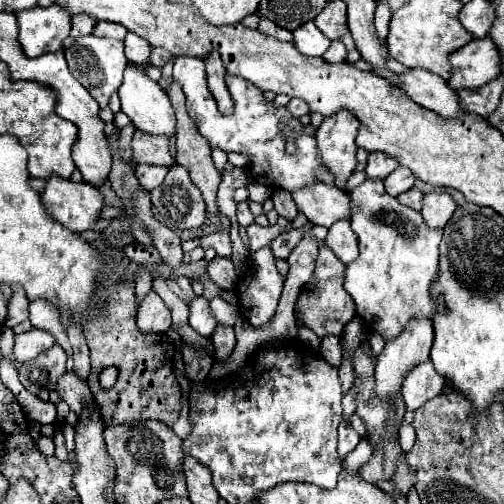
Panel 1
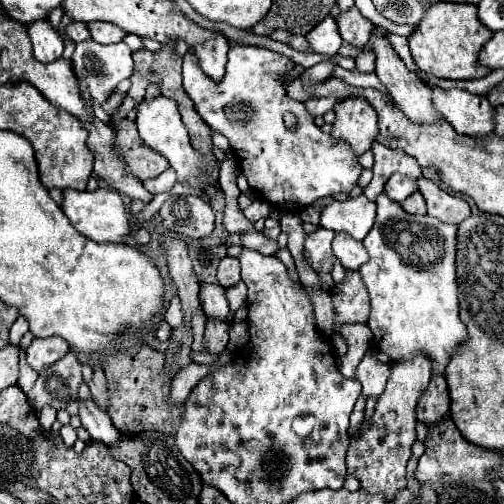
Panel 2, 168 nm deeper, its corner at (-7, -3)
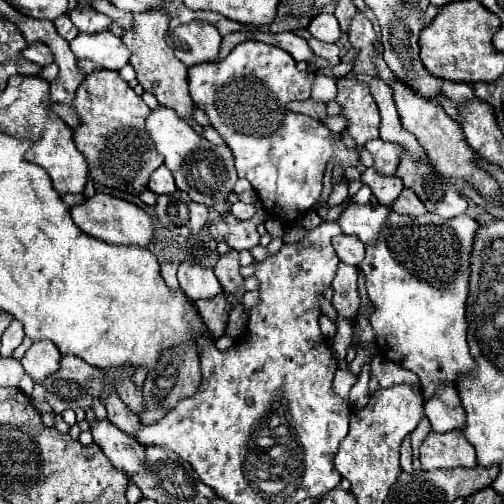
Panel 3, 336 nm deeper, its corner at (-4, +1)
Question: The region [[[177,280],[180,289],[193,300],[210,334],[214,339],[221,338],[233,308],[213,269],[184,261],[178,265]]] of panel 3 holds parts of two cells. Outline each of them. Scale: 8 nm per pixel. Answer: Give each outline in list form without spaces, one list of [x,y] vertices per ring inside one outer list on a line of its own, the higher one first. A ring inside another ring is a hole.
[[[184,261],[178,265],[177,280],[180,289],[193,302],[210,299],[222,294],[223,289],[213,269]]]
[[[223,291],[214,298],[193,302],[193,305],[196,305],[204,325],[214,339],[221,338],[225,334],[230,311],[233,310],[232,304],[227,300],[227,293]]]

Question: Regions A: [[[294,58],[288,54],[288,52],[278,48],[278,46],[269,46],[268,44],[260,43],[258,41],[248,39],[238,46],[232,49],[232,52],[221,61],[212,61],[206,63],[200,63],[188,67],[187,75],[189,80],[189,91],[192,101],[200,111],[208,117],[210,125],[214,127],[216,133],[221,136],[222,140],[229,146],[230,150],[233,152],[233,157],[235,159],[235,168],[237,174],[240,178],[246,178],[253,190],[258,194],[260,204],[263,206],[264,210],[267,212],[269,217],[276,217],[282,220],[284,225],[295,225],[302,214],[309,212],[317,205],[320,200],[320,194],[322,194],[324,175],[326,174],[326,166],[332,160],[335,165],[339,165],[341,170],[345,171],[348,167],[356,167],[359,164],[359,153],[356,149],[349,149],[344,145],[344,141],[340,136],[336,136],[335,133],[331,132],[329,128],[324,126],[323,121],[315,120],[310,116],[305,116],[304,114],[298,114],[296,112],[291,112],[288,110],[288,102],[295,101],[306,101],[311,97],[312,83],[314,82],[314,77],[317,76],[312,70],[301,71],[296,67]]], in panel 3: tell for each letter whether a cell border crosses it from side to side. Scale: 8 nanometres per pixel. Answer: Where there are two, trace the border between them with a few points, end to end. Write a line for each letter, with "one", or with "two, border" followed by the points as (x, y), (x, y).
A: one

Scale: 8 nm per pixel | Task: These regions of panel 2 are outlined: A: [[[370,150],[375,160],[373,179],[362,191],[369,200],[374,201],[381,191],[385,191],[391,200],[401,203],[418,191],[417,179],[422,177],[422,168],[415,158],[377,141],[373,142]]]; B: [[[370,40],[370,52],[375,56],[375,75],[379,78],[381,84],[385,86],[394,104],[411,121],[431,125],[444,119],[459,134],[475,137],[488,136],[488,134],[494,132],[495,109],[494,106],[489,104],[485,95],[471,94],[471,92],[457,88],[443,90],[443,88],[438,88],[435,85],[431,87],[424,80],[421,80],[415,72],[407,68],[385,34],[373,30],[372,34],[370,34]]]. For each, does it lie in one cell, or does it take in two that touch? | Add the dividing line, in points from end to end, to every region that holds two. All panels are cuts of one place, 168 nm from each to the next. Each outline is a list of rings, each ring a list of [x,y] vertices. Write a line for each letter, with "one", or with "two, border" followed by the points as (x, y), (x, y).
A: two, border (416, 179), (403, 173), (395, 172), (384, 183), (384, 190)
B: two, border (430, 86), (431, 103), (442, 118)

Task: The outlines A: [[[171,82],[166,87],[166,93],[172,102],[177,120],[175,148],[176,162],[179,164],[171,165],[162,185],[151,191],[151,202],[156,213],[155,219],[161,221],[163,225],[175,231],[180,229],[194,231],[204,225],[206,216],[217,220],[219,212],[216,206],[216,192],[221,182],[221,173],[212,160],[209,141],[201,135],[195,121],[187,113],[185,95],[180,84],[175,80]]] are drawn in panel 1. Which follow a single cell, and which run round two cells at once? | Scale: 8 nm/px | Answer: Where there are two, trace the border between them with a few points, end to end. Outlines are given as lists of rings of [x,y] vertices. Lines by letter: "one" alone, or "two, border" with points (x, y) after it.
A: two, border (179, 163), (189, 175), (191, 182), (201, 193), (207, 215)

